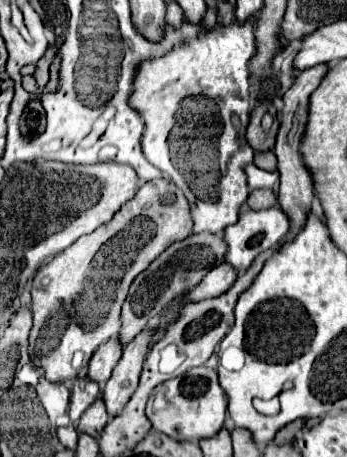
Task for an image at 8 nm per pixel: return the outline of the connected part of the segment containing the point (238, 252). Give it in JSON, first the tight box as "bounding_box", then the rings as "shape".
{"bounding_box":[225,208,289,272],"shape":[[[267,208],[261,212],[255,210],[243,210],[239,214],[239,222],[225,228],[225,242],[227,242],[227,254],[225,254],[225,262],[231,264],[237,272],[245,272],[251,262],[265,250],[273,248],[289,230],[289,220],[287,216],[277,208]]]}

